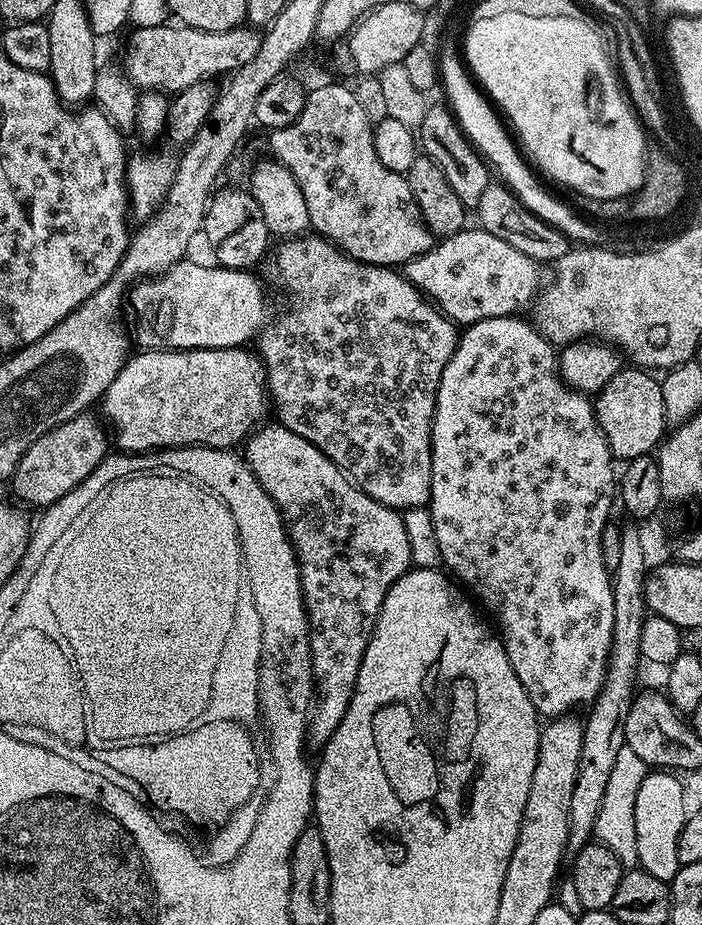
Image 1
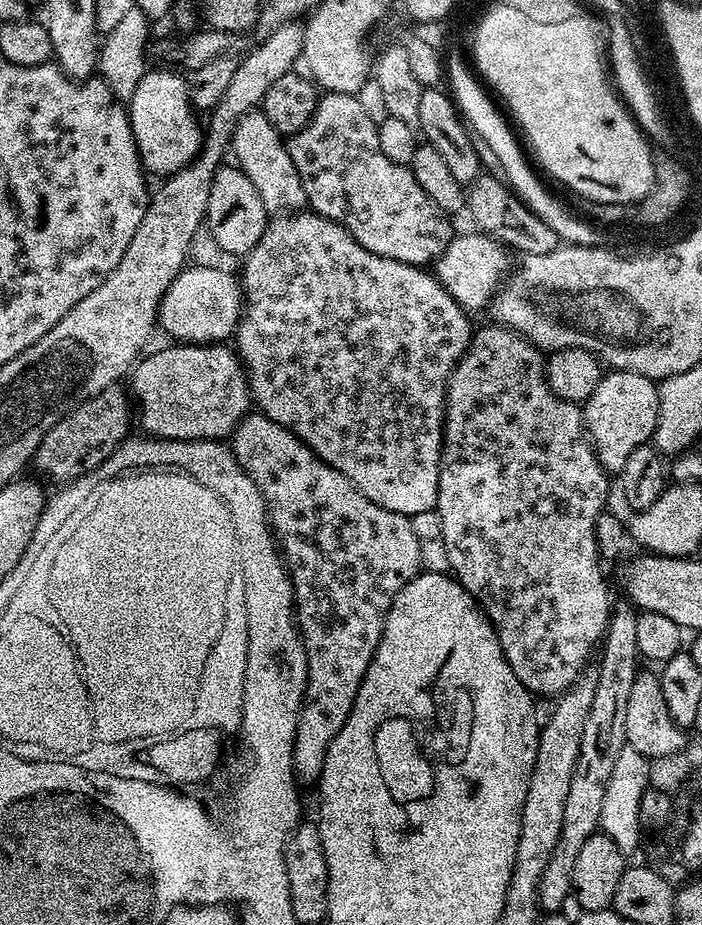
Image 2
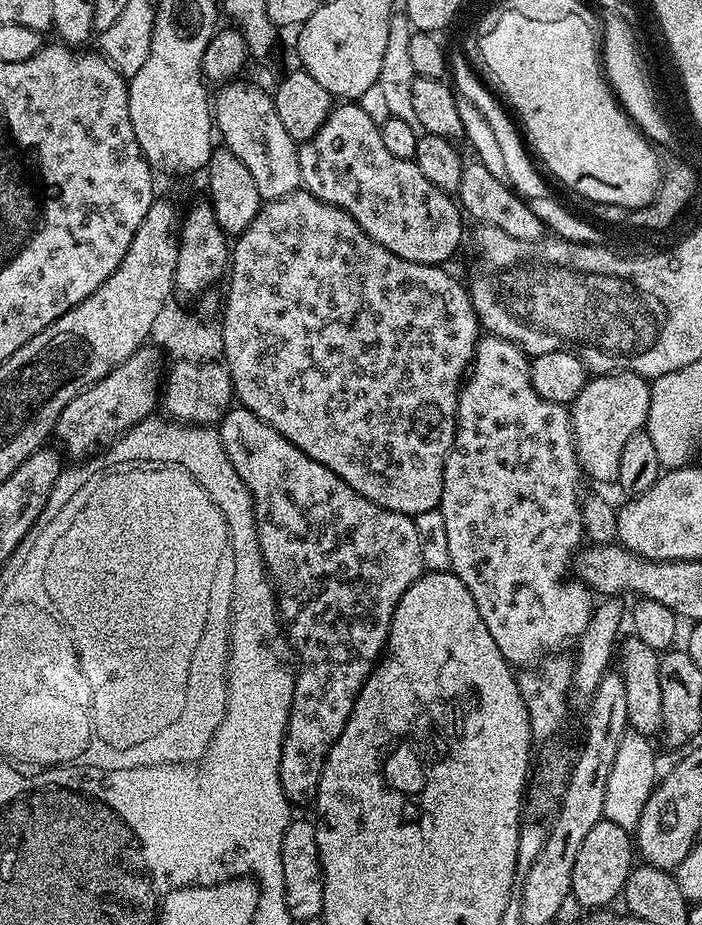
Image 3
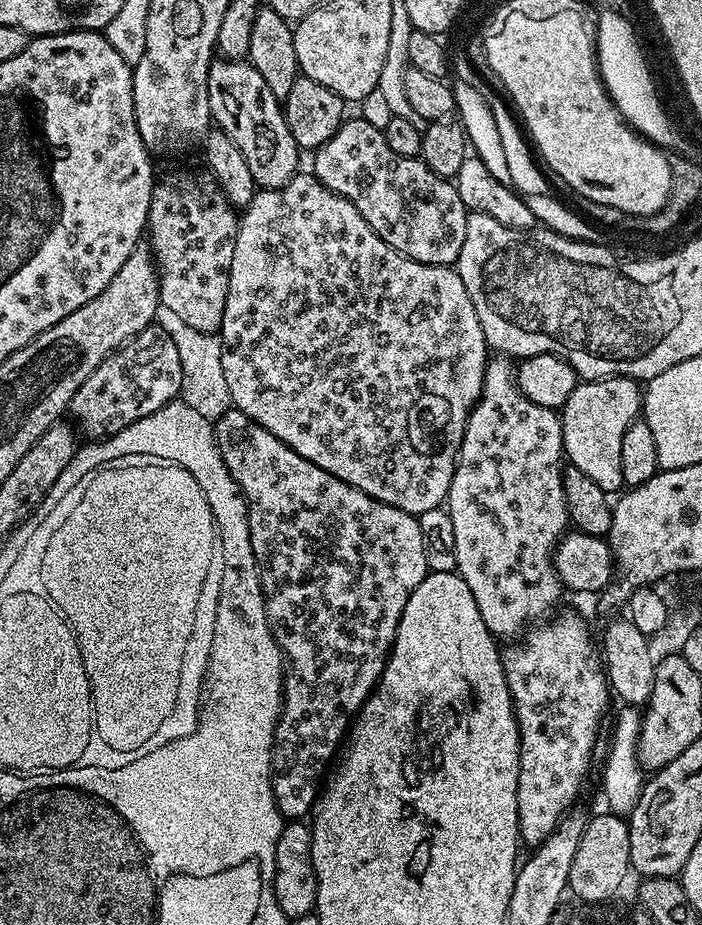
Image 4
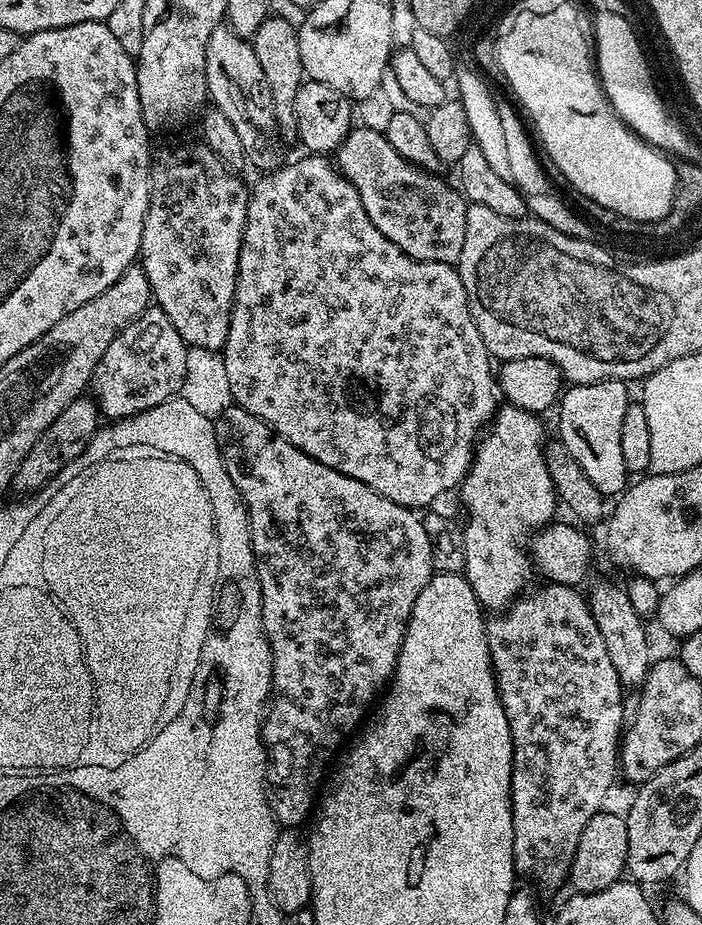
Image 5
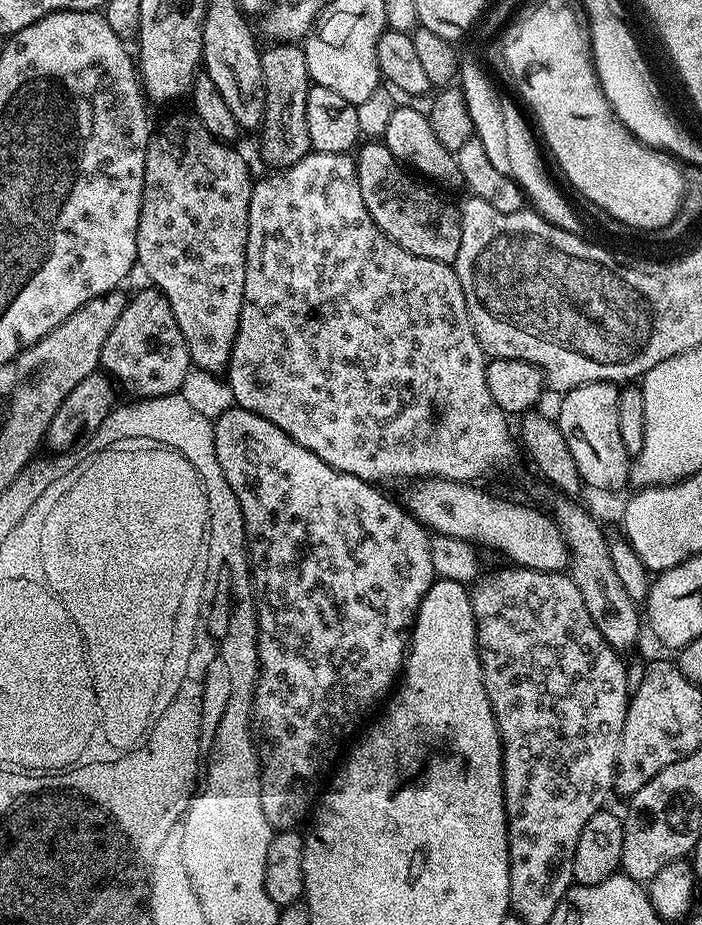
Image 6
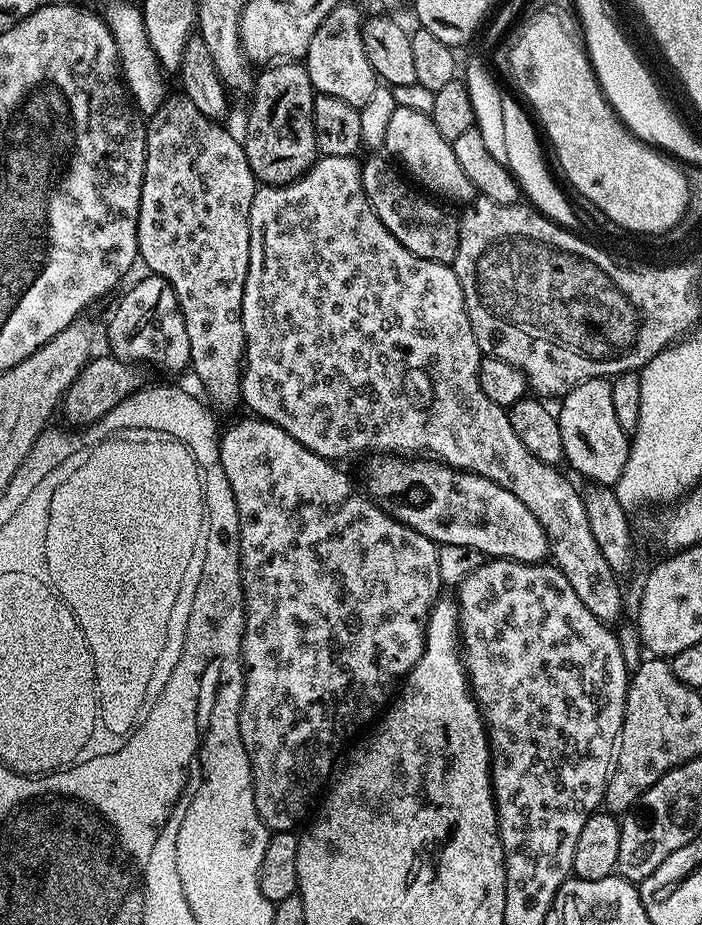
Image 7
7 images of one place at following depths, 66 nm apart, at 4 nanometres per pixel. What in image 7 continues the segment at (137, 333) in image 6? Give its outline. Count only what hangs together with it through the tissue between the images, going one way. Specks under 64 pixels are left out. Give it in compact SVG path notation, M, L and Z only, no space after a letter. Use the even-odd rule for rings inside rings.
M145 275L145 280L140 280L120 301L108 320L108 344L111 355L122 360L137 362L136 360L153 360L166 368L185 369L190 362L190 338L186 338L186 322L182 318L182 310L170 282L161 276Z

